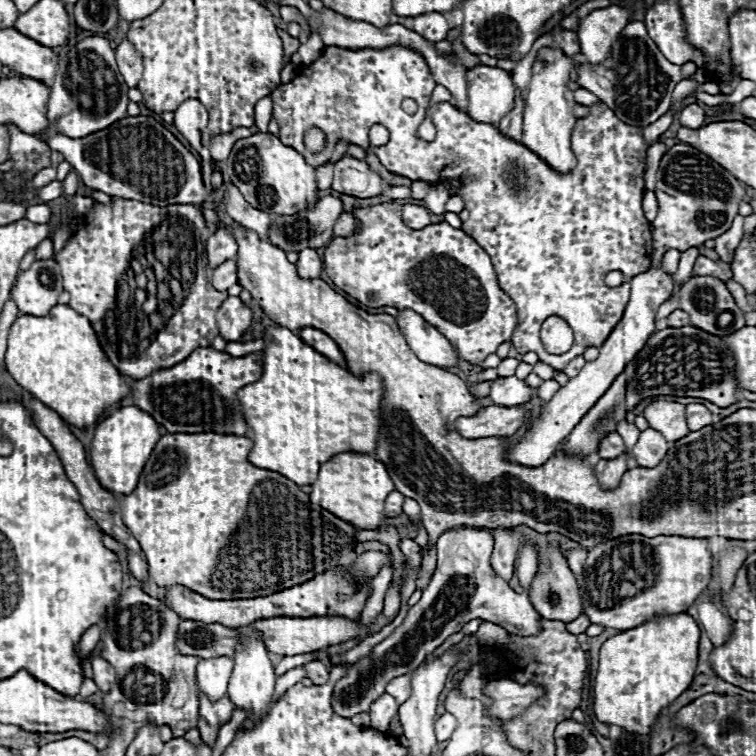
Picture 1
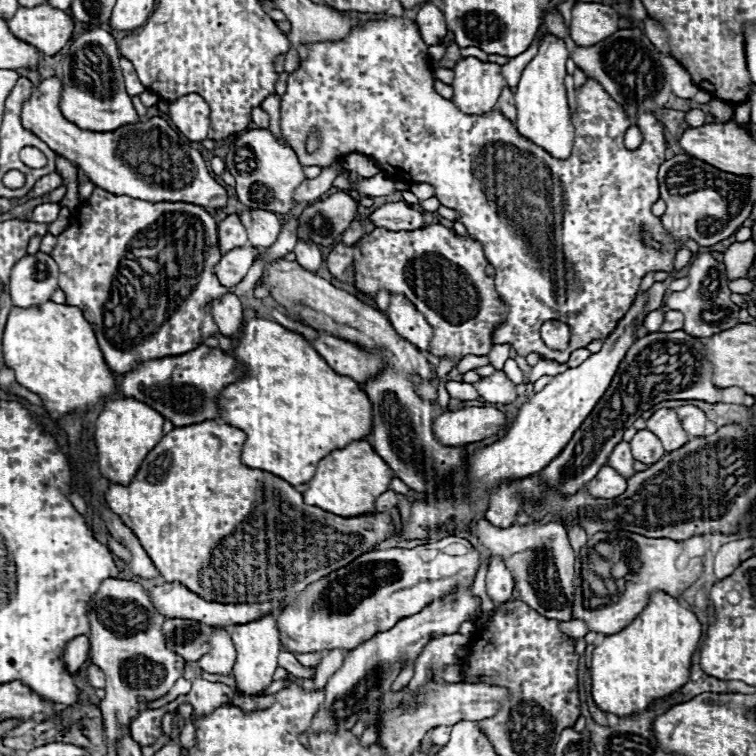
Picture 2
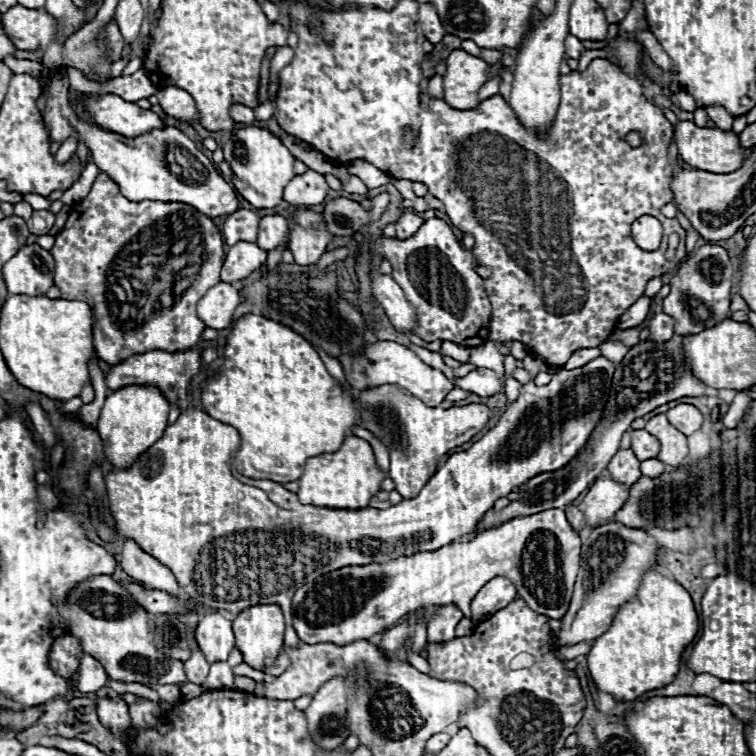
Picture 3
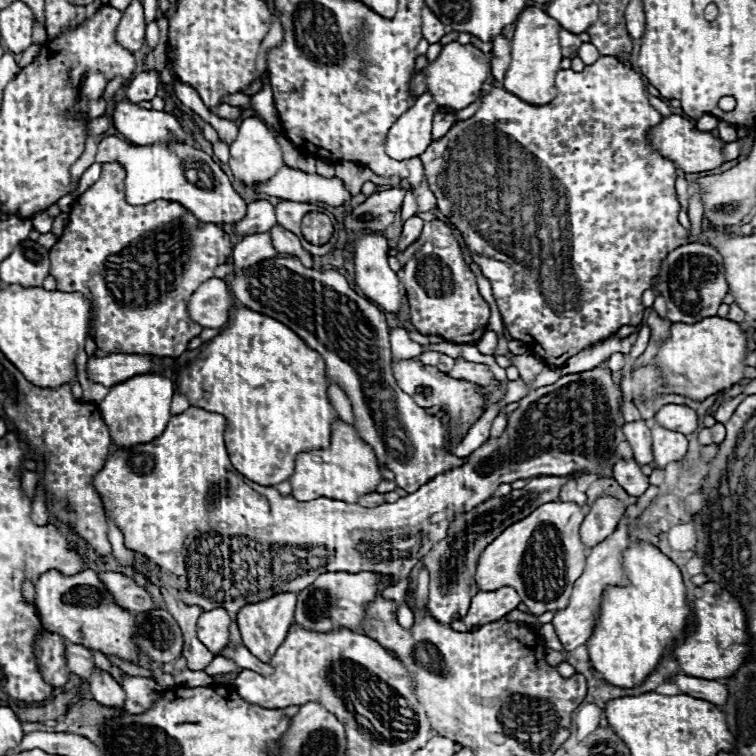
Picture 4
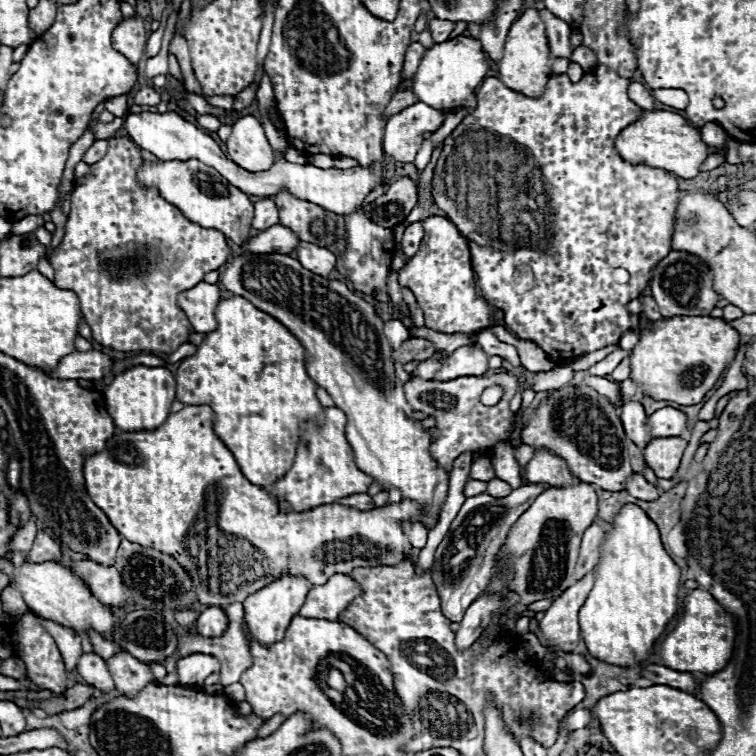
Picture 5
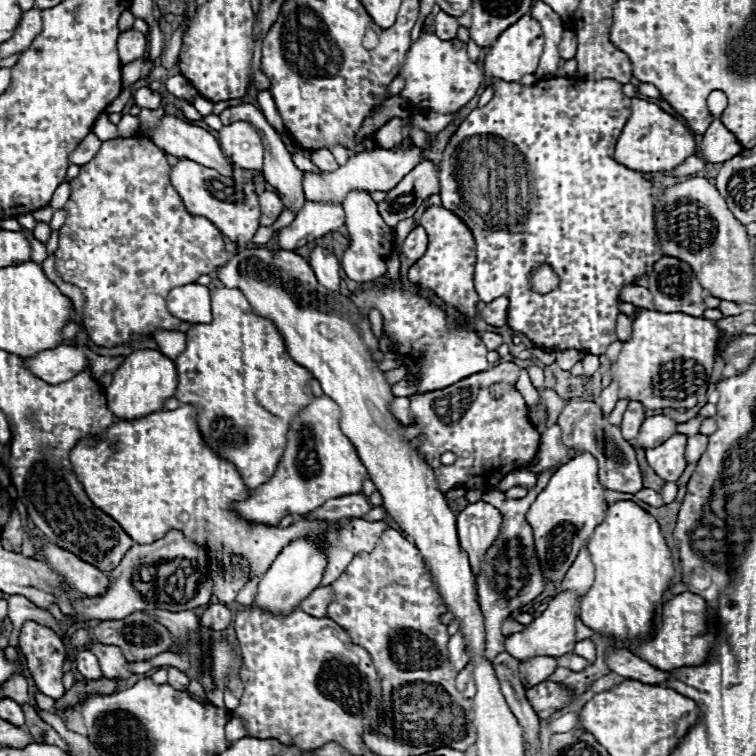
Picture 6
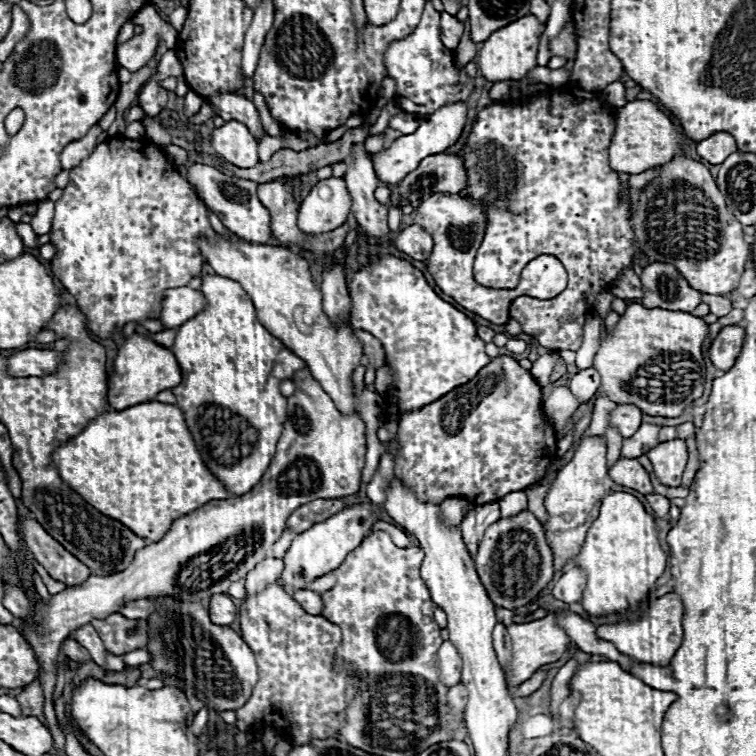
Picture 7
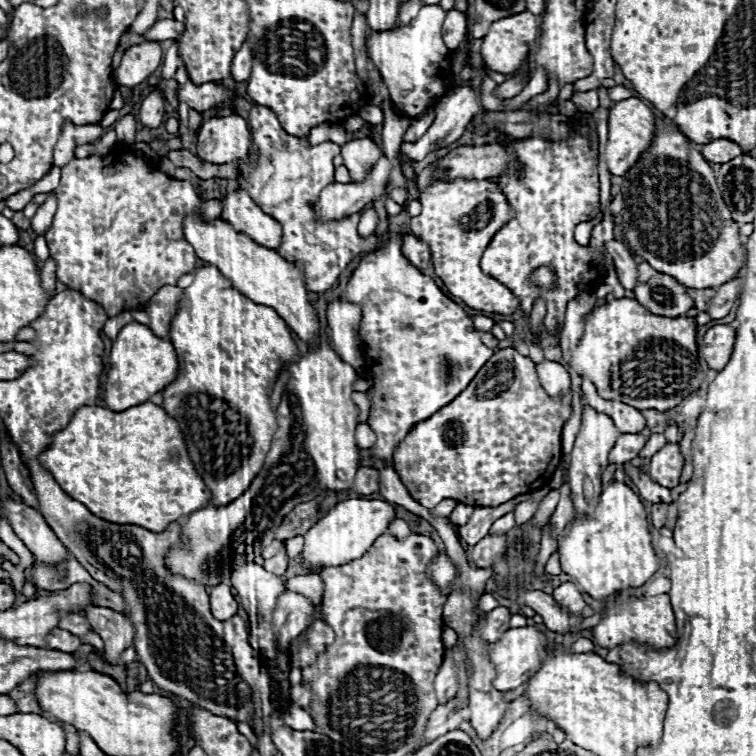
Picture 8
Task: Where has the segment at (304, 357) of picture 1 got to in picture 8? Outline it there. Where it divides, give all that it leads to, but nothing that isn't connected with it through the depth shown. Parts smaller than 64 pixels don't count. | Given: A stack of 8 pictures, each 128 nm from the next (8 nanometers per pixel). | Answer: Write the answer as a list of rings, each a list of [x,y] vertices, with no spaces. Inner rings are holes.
[[[200,266],[194,270],[194,282],[182,292],[168,336],[176,348],[180,370],[174,382],[162,390],[162,406],[180,424],[190,460],[212,494],[210,504],[216,508],[226,506],[244,494],[264,466],[264,458],[276,432],[276,416],[270,408],[272,386],[278,372],[288,362],[296,362],[296,358],[300,358],[298,348],[290,338],[286,322],[276,314],[276,310],[240,296],[228,280],[216,272],[216,266]]]

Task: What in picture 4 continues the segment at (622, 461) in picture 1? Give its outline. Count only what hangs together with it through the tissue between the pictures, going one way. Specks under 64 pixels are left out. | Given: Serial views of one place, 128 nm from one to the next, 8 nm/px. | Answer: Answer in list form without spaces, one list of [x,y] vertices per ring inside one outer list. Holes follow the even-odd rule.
[[[602,496],[592,504],[580,528],[580,536],[586,550],[594,548],[616,530],[622,512],[624,512],[624,506],[616,498]]]

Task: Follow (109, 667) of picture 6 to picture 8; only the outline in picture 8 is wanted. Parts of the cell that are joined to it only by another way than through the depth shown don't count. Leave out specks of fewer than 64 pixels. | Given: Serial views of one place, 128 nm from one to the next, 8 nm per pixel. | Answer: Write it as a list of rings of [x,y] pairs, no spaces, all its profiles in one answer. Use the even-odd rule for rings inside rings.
[[[62,614],[58,626],[60,626],[62,630],[68,630],[68,632],[76,634],[76,636],[82,636],[82,634],[86,634],[86,632],[90,630],[86,618],[82,618],[82,616],[78,616],[78,614]]]

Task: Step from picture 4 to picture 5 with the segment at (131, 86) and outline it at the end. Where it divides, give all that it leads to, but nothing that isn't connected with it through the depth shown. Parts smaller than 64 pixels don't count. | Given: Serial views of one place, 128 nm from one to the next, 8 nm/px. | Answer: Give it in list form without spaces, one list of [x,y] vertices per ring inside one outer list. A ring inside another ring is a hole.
[[[140,88],[134,96],[134,102],[140,106],[158,106],[160,94],[154,88]]]

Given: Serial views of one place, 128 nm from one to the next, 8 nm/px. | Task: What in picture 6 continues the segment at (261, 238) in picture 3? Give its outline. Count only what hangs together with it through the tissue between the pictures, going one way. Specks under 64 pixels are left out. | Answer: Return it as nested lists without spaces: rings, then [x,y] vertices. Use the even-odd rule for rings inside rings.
[[[314,248],[314,252],[310,254],[310,266],[312,266],[318,282],[326,290],[340,292],[340,282],[342,282],[340,270],[342,268],[340,268],[338,258],[332,252],[328,252],[324,248]]]

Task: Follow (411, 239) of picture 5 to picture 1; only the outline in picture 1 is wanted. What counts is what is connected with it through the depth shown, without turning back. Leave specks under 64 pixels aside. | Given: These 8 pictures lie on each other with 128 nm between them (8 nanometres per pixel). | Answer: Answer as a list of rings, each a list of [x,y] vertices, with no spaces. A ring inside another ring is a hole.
[[[404,204],[402,206],[402,220],[406,226],[410,226],[414,230],[420,230],[420,228],[430,224],[428,210],[424,206],[416,206],[416,204]],[[342,214],[334,226],[334,236],[340,236],[340,238],[348,238],[352,234],[356,234],[360,228],[360,222],[352,216],[352,214]]]

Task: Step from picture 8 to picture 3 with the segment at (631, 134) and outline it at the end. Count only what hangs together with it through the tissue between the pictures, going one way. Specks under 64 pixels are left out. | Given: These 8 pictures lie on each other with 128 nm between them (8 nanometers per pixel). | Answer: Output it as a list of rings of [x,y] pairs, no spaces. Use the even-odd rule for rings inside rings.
[[[680,120],[674,130],[674,142],[678,146],[680,158],[698,170],[714,172],[714,174],[726,174],[742,166],[746,158],[746,150],[738,146],[738,136],[734,132],[724,132],[718,128],[698,128],[694,122]]]

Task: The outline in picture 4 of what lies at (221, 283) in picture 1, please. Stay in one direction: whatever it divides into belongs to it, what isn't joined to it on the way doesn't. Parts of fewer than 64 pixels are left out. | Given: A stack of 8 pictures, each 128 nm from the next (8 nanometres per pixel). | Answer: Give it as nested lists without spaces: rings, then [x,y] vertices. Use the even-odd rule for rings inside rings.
[[[260,232],[260,234],[252,234],[242,238],[236,246],[234,246],[234,264],[222,264],[214,270],[216,278],[224,278],[228,274],[234,274],[236,270],[248,268],[260,260],[266,258],[274,258],[278,252],[272,246],[272,236],[270,232]]]

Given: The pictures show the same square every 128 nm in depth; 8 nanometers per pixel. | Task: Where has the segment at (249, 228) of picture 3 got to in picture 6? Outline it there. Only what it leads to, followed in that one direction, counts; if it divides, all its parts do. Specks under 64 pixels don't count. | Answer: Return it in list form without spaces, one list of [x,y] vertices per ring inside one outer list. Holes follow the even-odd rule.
[[[264,190],[260,194],[260,206],[262,206],[262,216],[260,216],[262,226],[272,226],[284,208],[280,196],[272,190]]]

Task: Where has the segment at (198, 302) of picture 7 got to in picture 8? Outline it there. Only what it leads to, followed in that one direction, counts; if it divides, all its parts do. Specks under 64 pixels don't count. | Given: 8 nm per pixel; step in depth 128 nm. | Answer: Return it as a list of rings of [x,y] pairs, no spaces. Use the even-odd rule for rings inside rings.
[[[162,286],[148,302],[148,306],[144,308],[146,314],[150,316],[150,328],[156,336],[164,338],[168,334],[168,326],[170,326],[170,318],[178,308],[178,300],[180,300],[182,288],[178,286]]]

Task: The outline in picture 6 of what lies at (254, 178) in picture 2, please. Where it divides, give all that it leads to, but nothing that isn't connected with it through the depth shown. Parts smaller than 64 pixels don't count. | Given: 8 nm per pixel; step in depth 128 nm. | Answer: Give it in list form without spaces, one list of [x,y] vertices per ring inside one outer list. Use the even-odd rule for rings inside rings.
[[[234,122],[222,126],[218,142],[230,164],[244,170],[260,170],[264,148],[260,136],[248,122]]]

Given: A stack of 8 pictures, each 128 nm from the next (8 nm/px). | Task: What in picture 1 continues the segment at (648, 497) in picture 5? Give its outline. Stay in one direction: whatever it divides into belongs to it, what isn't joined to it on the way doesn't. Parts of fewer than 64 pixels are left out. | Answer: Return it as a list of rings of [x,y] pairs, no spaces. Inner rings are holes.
[[[608,434],[602,442],[600,442],[600,458],[618,458],[620,454],[626,452],[626,446],[624,446],[624,440],[620,438],[620,434]]]

